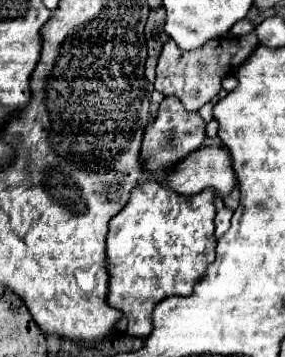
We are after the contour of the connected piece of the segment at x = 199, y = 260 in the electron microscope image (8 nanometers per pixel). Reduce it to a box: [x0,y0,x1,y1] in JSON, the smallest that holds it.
[107,178,215,338]

